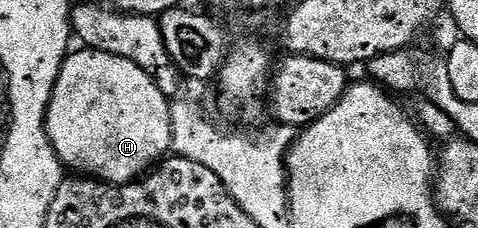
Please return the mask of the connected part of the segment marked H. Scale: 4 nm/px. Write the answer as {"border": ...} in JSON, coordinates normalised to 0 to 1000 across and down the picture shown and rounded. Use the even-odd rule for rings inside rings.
{"border":[[[165,219],[144,237],[121,320],[92,561],[100,570],[117,684],[144,754],[207,785],[213,803],[274,803],[358,667],[360,452],[354,421],[343,417],[318,342],[289,303],[278,268],[226,228]]]}

